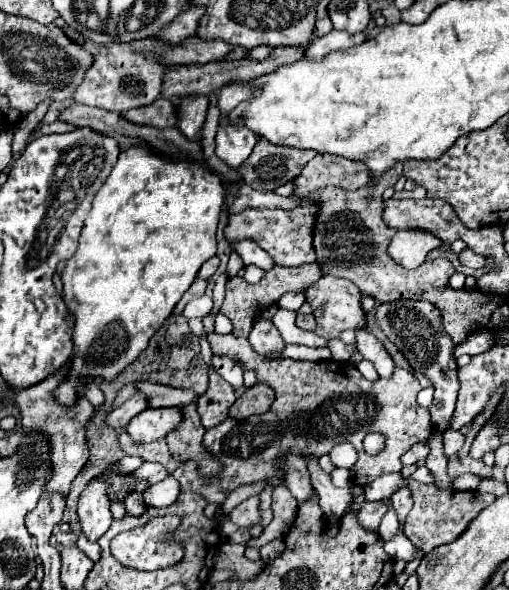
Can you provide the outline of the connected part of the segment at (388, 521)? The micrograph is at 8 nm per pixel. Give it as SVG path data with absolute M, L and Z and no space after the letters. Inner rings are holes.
M389 507L389 511L385 513L385 517L381 519L381 525L379 525L379 535L383 539L389 539L395 531L399 529L399 521L397 521L397 513L393 507Z

